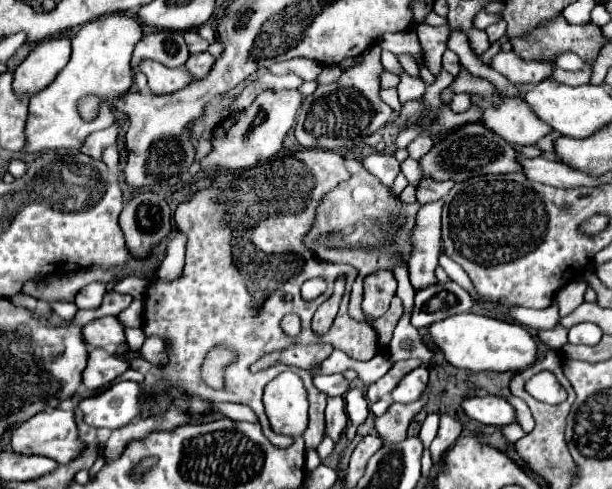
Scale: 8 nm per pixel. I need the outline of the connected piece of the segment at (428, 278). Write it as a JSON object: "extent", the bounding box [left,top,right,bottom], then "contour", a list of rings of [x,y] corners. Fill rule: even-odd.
{"extent":[409,200,443,290],"contour":[[[443,200],[423,204],[415,216],[415,226],[411,234],[413,250],[409,258],[409,280],[415,290],[435,284],[435,268],[437,268],[437,258],[441,250],[441,206],[443,206]]]}

